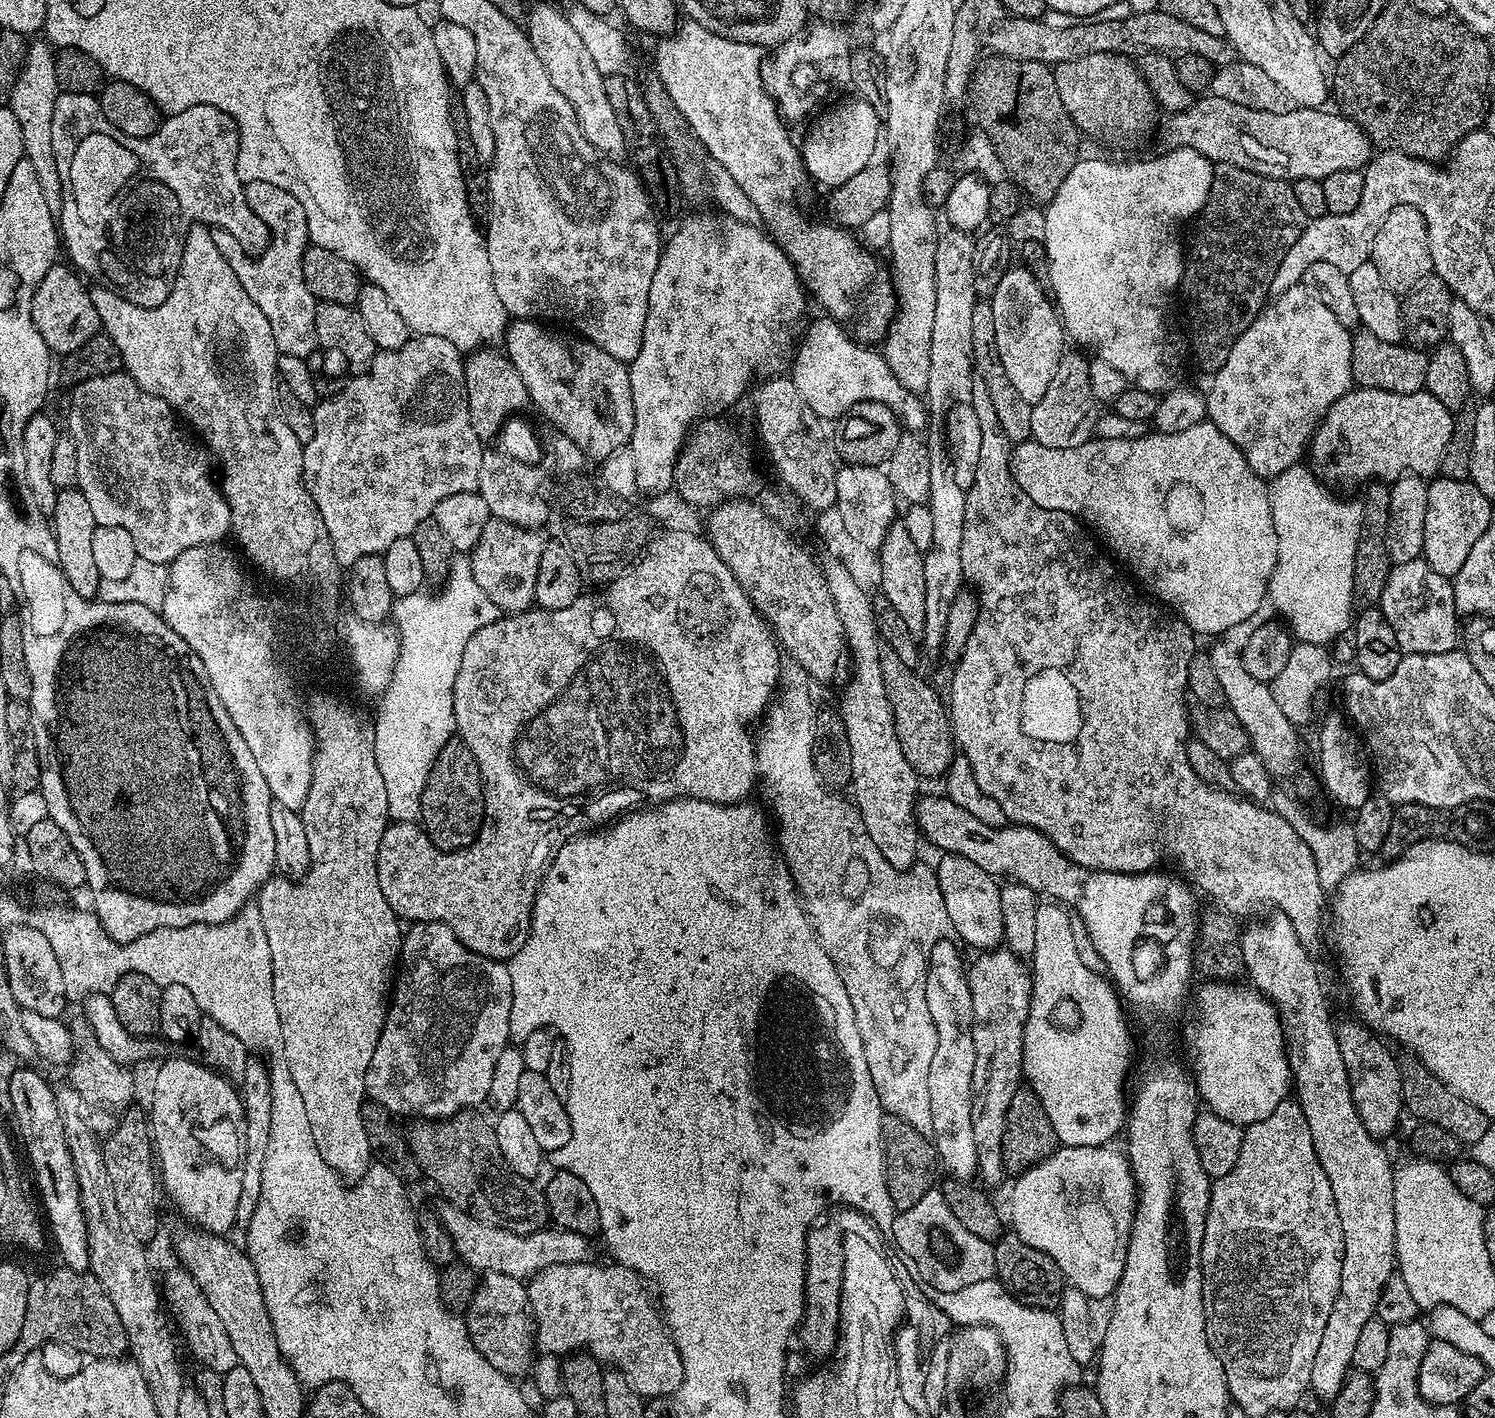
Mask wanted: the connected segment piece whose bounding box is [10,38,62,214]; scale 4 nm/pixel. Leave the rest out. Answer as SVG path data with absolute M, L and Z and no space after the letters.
M47 39L29 43L24 59L24 69L12 91L10 107L18 126L22 126L24 155L38 173L38 183L42 185L42 194L46 197L46 206L53 214L59 213L62 206L62 178L58 178L58 162L54 158L54 142L50 142L50 118L54 118L54 102L61 93L56 77L56 52Z

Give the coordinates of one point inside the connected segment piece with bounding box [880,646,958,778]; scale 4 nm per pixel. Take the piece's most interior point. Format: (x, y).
(923, 723)

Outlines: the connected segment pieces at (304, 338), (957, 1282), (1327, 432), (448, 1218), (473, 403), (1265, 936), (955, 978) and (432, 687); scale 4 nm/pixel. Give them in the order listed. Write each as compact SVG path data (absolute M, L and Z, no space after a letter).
M250 182L245 184L244 193L253 217L257 221L261 220L268 227L268 232L272 235L272 245L255 260L254 257L247 256L244 253L244 248L240 245L242 243L241 237L223 230L216 230L212 233L214 242L218 246L218 250L222 250L226 262L230 262L234 274L238 274L238 282L242 282L246 294L250 294L250 298L254 298L254 306L258 306L258 310L262 310L262 314L266 314L266 322L270 322L270 330L274 334L277 353L285 356L311 357L311 352L317 351L318 348L316 331L314 330L314 318L316 317L318 301L310 294L310 290L306 286L306 278L302 272L304 252L310 247L308 239L309 211L304 201L270 182Z
M933 1186L932 1195L927 1195L919 1207L912 1208L912 1212L908 1212L907 1215L896 1214L894 1218L896 1236L903 1242L904 1249L910 1253L911 1257L919 1258L922 1262L924 1277L927 1277L931 1284L937 1285L946 1294L962 1290L962 1286L974 1286L974 1282L993 1279L996 1275L996 1262L993 1256L994 1248L991 1243L967 1235L964 1239L964 1246L968 1249L968 1257L963 1262L961 1260L955 1260L955 1262L950 1262L949 1264L938 1262L938 1258L934 1258L930 1254L929 1241L926 1239L926 1229L936 1224L935 1214L942 1204L944 1204L944 1195L940 1193L939 1187Z
M1353 387L1320 420L1312 443L1306 449L1312 473L1333 489L1367 486L1373 481L1391 482L1399 476L1432 478L1440 471L1444 451L1452 436L1454 413L1442 406L1427 390L1414 394L1394 394L1386 390Z
M447 1202L441 1203L438 1211L446 1234L454 1242L457 1257L477 1273L497 1272L508 1274L516 1280L527 1281L542 1270L559 1264L587 1264L593 1259L592 1240L577 1232L549 1226L530 1234L514 1234L498 1226L490 1226Z
M485 346L473 351L464 362L464 393L470 426L474 426L474 434L478 434L481 442L495 441L505 421L523 413L523 408L530 404L526 382L522 382L518 370L514 370L503 351L492 351L496 350Z
M1275 915L1269 920L1262 921L1261 924L1245 927L1240 933L1240 945L1244 972L1249 976L1247 979L1260 989L1261 996L1271 1000L1282 1017L1288 1063L1294 1077L1294 1096L1302 1114L1306 1114L1306 1126L1310 1126L1318 1162L1322 1162L1322 1170L1326 1170L1326 1178L1330 1178L1330 1190L1334 1190L1334 1202L1338 1206L1338 1222L1342 1222L1344 1257L1340 1293L1334 1302L1334 1310L1330 1310L1326 1330L1322 1330L1322 1342L1318 1346L1318 1355L1314 1357L1310 1385L1311 1395L1321 1396L1324 1402L1330 1402L1338 1394L1342 1382L1352 1368L1354 1345L1358 1342L1358 1334L1362 1326L1366 1326L1366 1322L1370 1322L1375 1317L1380 1292L1394 1274L1396 1262L1394 1182L1392 1181L1394 1164L1393 1161L1388 1161L1388 1152L1380 1145L1383 1143L1377 1137L1371 1136L1362 1118L1358 1118L1358 1110L1354 1106L1348 1081L1346 1062L1342 1062L1342 1050L1338 1050L1333 1021L1328 1021L1328 1000L1324 997L1324 988L1320 985L1320 976L1316 973L1315 962L1312 961L1315 959L1302 946L1287 916Z
M951 939L940 940L928 959L926 974L926 1006L930 1009L930 1018L934 1022L934 1030L938 1034L938 1046L934 1050L934 1058L930 1058L930 1114L932 1115L932 1131L937 1157L949 1168L955 1179L971 1181L977 1175L978 1146L974 1142L974 1126L972 1125L972 1079L974 1078L974 1002L970 1002L970 986L968 985L968 969L966 960L951 944Z
M453 555L442 587L441 592L421 590L397 596L392 602L390 620L400 634L400 653L394 674L378 700L380 713L374 716L374 758L386 785L388 815L396 822L420 820L422 794L430 770L442 746L456 732L454 682L458 678L458 666L462 666L462 650L466 650L466 642L482 626L490 626L490 622L502 615L482 586L478 586L467 555Z

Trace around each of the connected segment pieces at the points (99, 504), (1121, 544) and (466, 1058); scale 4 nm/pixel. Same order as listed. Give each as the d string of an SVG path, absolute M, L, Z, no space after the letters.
M123 371L106 374L102 378L90 378L86 382L75 385L71 392L72 405L68 408L68 428L66 428L66 432L67 435L71 436L76 447L76 457L78 458L76 483L80 492L86 494L86 499L90 501L90 507L97 524L122 526L122 530L126 530L126 534L130 534L130 538L134 538L134 550L139 559L167 565L171 565L172 560L178 558L178 554L182 554L182 550L190 550L190 546L219 544L225 539L224 535L226 537L229 535L232 526L232 515L217 477L216 480L212 477L213 457L203 443L185 427L176 411L165 400L142 390L142 386L138 386L138 382L134 382Z
M1211 422L1190 426L1190 430L1178 430L1177 432L1152 430L1149 432L1149 436L1136 436L1133 440L1128 436L1108 436L1105 440L1093 438L1087 440L1082 446L1073 448L1047 448L1037 440L1026 440L1017 443L1011 449L1012 477L1016 479L1017 486L1038 506L1046 510L1065 512L1075 516L1089 529L1096 528L1095 535L1101 541L1104 539L1108 543L1109 550L1107 551L1117 561L1125 560L1129 570L1153 592L1151 595L1161 605L1167 606L1179 616L1193 633L1201 637L1202 635L1219 637L1238 622L1245 622L1250 618L1268 595L1268 583L1274 574L1274 566L1278 562L1278 534L1274 530L1269 485L1258 474L1254 474L1254 470L1250 470L1243 450L1234 446L1234 442L1230 442L1230 438L1226 438L1226 434L1222 434L1222 430L1218 430L1218 426L1214 426Z
M416 922L412 928L403 933L400 945L400 958L398 971L394 976L394 987L390 992L388 1013L384 1019L384 1029L378 1038L378 1046L374 1046L374 1058L370 1058L370 1066L366 1066L366 1078L364 1079L364 1094L369 1101L381 1104L393 1117L408 1116L413 1112L416 1118L425 1120L446 1120L450 1116L457 1116L459 1112L475 1109L476 1104L484 1104L488 1099L491 1078L493 1078L494 1066L502 1054L504 1048L510 1044L510 1006L512 1005L512 983L508 973L507 963L491 960L477 952L471 952L460 941L458 934L450 930L442 922Z

